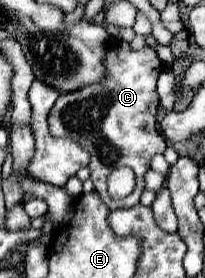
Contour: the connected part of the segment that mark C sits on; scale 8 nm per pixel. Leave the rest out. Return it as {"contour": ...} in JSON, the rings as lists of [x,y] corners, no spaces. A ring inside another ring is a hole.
{"contour":[[[111,47],[107,53],[105,81],[81,91],[61,95],[49,113],[49,131],[53,137],[67,137],[81,143],[91,153],[91,181],[103,203],[113,209],[129,209],[139,203],[143,193],[143,175],[149,169],[153,155],[167,149],[165,139],[157,133],[157,107],[159,97],[155,91],[157,77],[163,69],[159,57],[151,47],[141,51],[121,51]],[[131,167],[135,171],[135,189],[129,197],[115,201],[107,193],[107,177],[113,169]]]}

